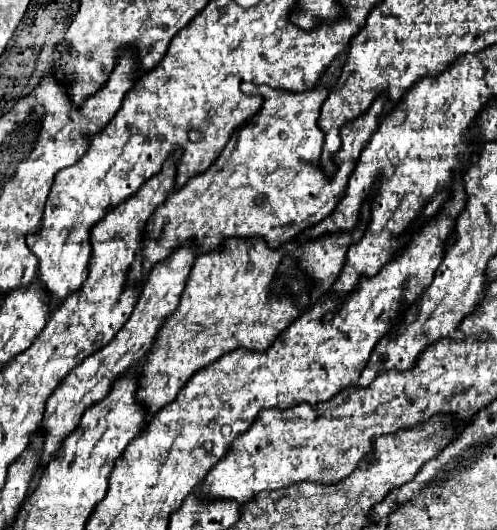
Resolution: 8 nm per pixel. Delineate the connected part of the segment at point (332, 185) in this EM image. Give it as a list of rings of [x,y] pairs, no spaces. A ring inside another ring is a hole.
[[[246,82],[240,88],[245,94],[246,90],[251,90],[252,94],[263,95],[263,107],[233,133],[235,141],[231,139],[225,145],[207,171],[191,177],[185,187],[175,189],[165,203],[157,207],[147,227],[149,243],[145,245],[145,255],[137,257],[131,275],[145,277],[155,263],[169,257],[175,247],[181,247],[191,237],[197,243],[197,253],[219,249],[223,237],[261,235],[271,247],[279,247],[281,243],[295,239],[301,231],[321,223],[343,199],[355,163],[371,135],[377,131],[389,103],[387,95],[379,95],[369,111],[343,125],[341,149],[333,155],[337,169],[329,175],[321,167],[325,135],[317,123],[321,103],[329,95],[327,87],[295,93]],[[259,195],[265,195],[263,203],[257,203]]]

